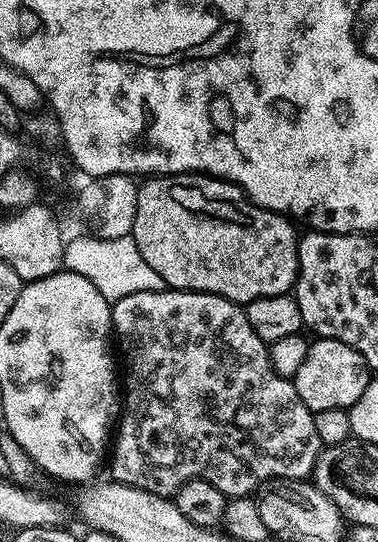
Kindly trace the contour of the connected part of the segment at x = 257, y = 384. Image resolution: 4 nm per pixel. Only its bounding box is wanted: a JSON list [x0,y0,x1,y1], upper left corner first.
[111,288,323,499]

